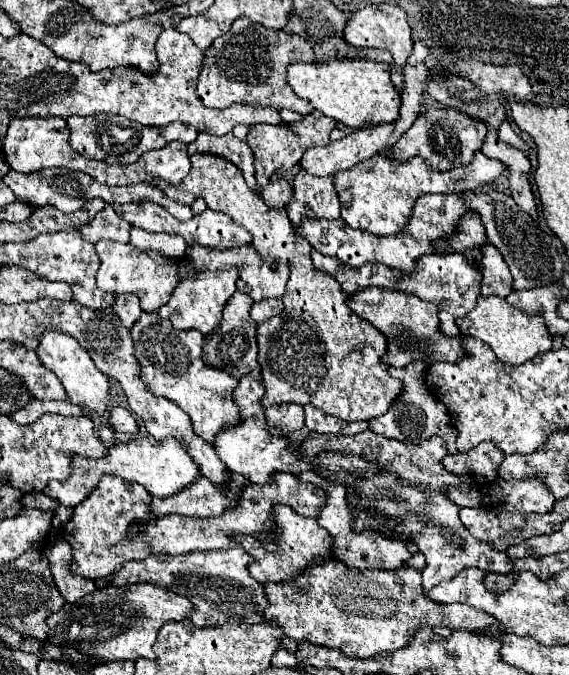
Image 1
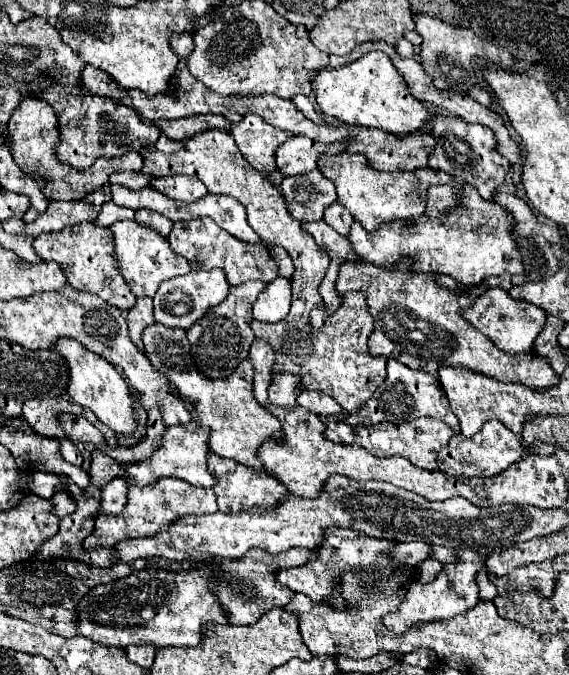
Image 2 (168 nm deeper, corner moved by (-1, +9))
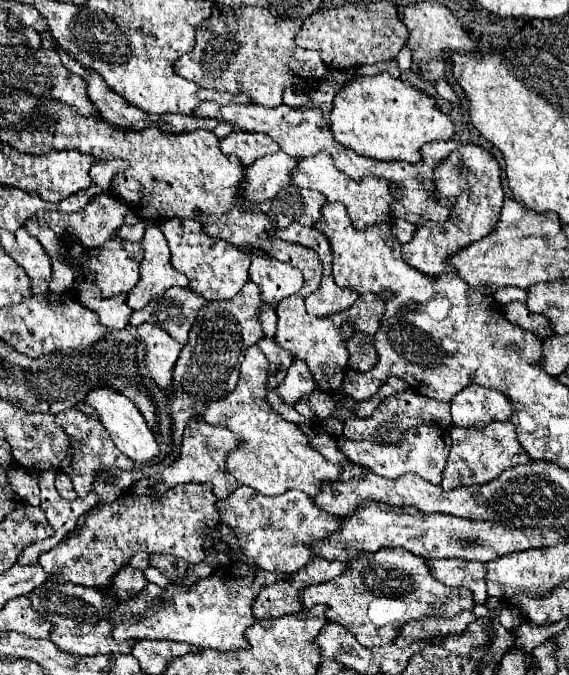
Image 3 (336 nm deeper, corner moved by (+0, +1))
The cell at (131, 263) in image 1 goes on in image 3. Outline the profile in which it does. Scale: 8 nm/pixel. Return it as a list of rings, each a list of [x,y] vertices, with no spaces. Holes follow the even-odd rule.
[[[146,228],[140,244],[144,250],[140,260],[140,280],[126,294],[126,302],[132,310],[144,308],[172,286],[188,286],[188,278],[170,264],[170,252],[160,228]]]

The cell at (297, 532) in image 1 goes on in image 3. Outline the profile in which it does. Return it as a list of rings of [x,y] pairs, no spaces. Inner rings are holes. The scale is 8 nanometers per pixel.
[[[382,548],[380,552],[360,552],[358,556],[348,560],[348,570],[344,574],[328,582],[322,582],[318,586],[306,586],[300,594],[300,602],[304,604],[304,608],[324,604],[326,618],[330,622],[342,624],[364,646],[384,646],[384,644],[394,642],[398,628],[410,620],[420,620],[432,614],[456,616],[458,612],[472,610],[474,606],[472,592],[468,588],[448,588],[432,580],[428,568],[424,566],[424,560],[420,560],[420,556],[412,556],[410,552],[404,552],[404,548]]]

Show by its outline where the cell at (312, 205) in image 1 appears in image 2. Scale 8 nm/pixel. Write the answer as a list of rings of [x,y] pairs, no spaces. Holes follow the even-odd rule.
[[[319,170],[287,176],[281,188],[289,214],[299,222],[321,220],[323,210],[337,200],[335,186]]]

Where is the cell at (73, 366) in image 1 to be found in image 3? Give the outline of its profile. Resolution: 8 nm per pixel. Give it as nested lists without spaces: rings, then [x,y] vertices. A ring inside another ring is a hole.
[[[102,384],[102,386],[92,388],[88,392],[88,396],[86,396],[84,402],[90,404],[96,410],[100,422],[108,430],[108,434],[110,434],[112,442],[116,444],[116,448],[122,454],[126,454],[130,460],[134,460],[134,462],[148,462],[148,460],[152,460],[152,458],[158,456],[158,444],[156,444],[156,440],[152,436],[150,426],[146,424],[146,420],[140,414],[140,410],[122,392],[118,392],[118,390],[110,388],[110,386]]]

